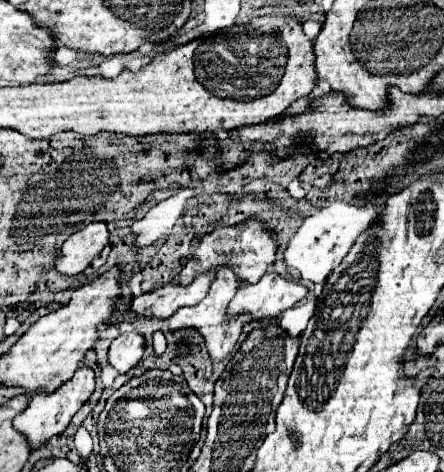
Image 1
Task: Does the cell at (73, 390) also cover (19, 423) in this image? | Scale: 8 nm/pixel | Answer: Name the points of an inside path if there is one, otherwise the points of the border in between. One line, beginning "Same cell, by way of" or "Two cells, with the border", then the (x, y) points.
Same cell, by way of (44, 410)

